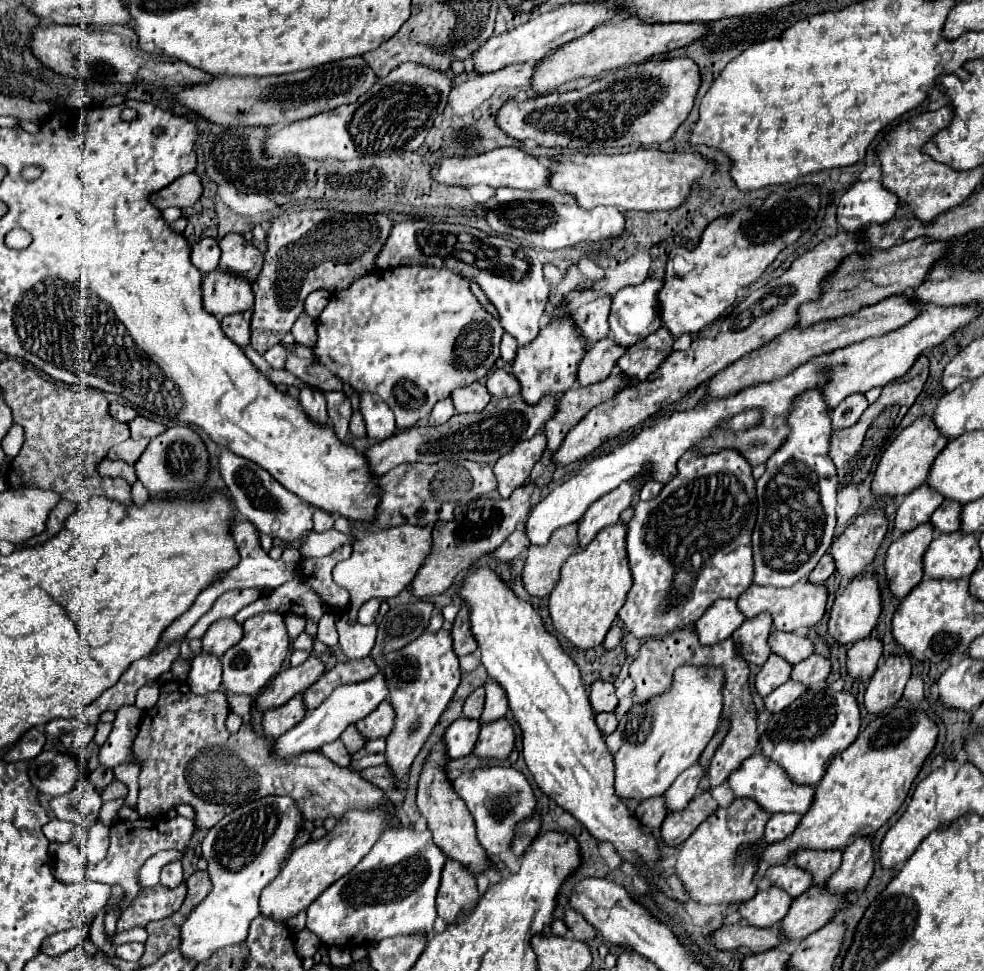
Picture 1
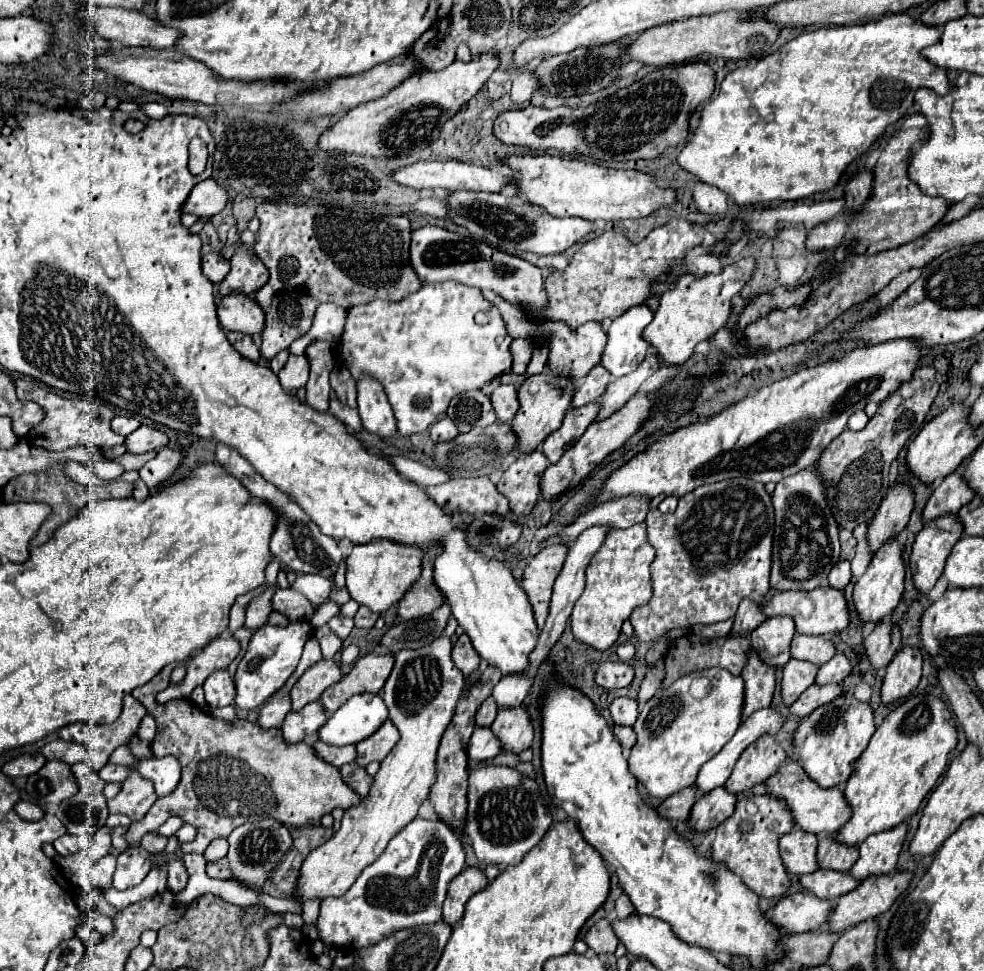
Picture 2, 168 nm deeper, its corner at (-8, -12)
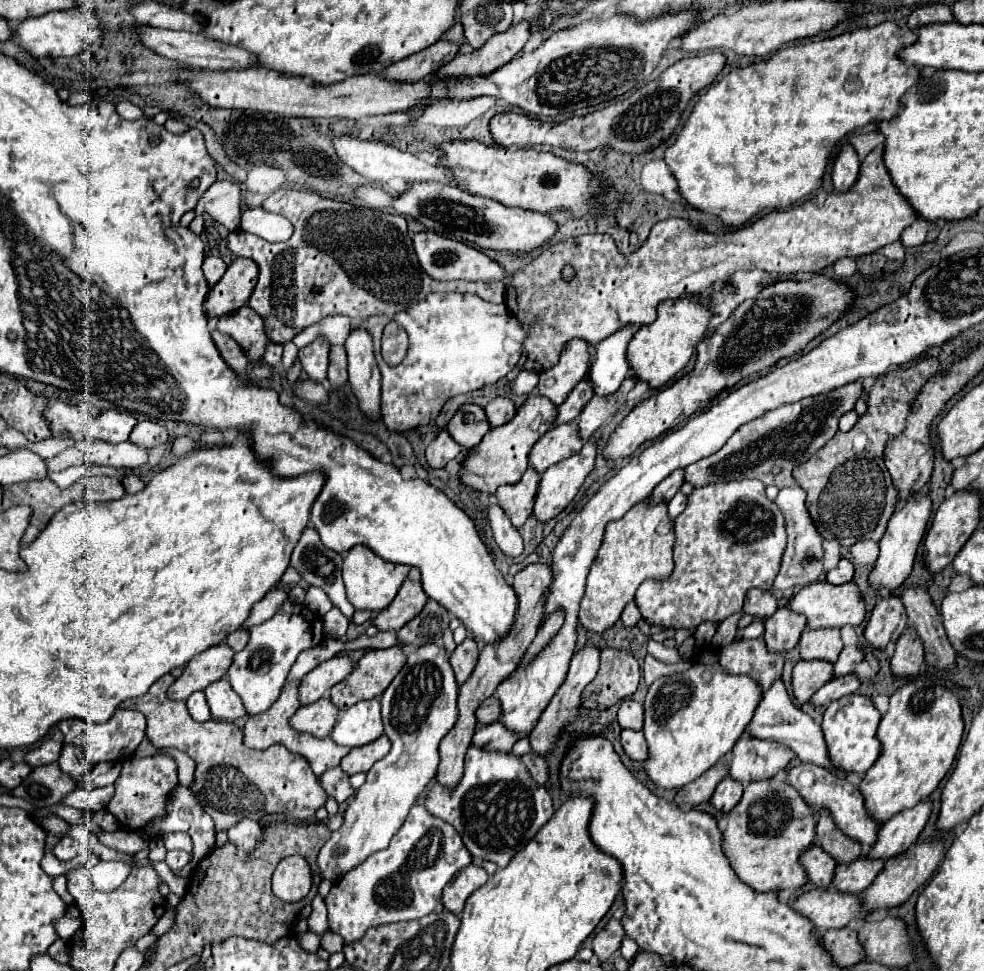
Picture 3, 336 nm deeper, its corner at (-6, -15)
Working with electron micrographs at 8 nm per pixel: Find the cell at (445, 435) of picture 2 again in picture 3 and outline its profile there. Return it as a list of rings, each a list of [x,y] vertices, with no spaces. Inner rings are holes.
[[[443,429],[427,447],[425,451],[425,457],[427,457],[427,463],[429,467],[433,469],[439,469],[439,467],[445,467],[451,459],[455,459],[459,455],[461,447],[459,443],[453,441],[453,437],[447,433],[447,429]]]

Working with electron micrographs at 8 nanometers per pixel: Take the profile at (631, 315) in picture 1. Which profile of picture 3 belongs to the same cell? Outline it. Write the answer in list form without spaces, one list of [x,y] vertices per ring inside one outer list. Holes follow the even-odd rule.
[[[627,325],[597,345],[587,373],[595,395],[605,397],[615,393],[623,379],[629,375],[625,351],[631,341],[631,335],[631,325]]]

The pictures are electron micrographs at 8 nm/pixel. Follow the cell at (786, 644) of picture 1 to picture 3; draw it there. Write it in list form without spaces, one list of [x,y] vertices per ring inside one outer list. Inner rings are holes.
[[[805,629],[799,641],[801,659],[825,659],[835,663],[843,649],[839,629]]]

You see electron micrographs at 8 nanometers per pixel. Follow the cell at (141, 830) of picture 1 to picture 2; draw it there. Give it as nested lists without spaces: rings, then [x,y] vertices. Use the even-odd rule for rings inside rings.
[[[103,856],[93,868],[91,868],[91,882],[99,890],[109,890],[113,886],[113,872],[115,872],[117,860],[113,856]]]

